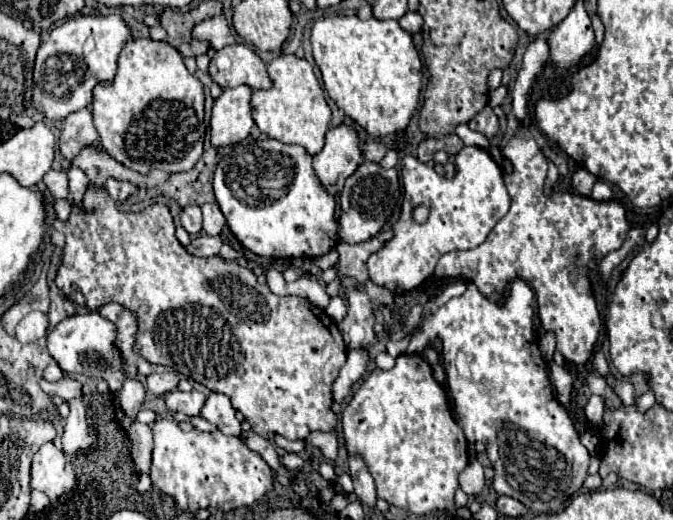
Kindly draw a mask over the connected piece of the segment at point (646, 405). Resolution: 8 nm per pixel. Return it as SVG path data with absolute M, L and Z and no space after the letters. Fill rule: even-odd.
M649 390L644 395L635 398L634 403L640 412L646 412L656 403L655 395L652 390Z

